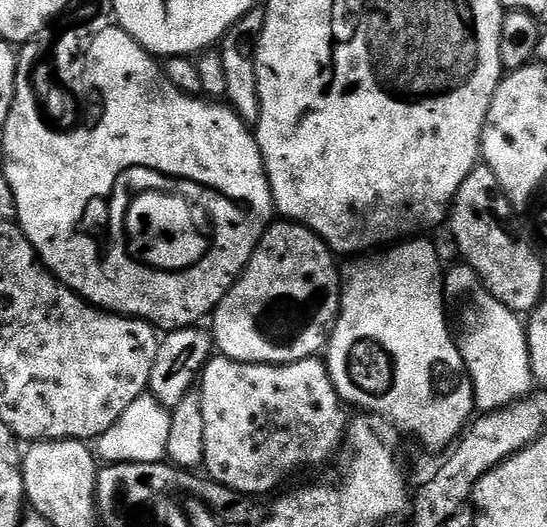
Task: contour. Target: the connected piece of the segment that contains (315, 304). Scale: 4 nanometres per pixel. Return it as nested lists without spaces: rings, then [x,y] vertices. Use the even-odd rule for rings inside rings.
[[[278,220],[267,226],[264,236],[258,241],[258,247],[252,252],[248,264],[234,280],[234,287],[224,296],[224,300],[216,307],[212,315],[212,337],[217,353],[224,358],[231,358],[237,362],[299,362],[305,358],[313,358],[325,351],[329,340],[330,331],[334,328],[334,322],[338,318],[338,305],[342,303],[342,288],[340,285],[340,266],[336,263],[335,255],[329,246],[314,234],[308,227],[299,226],[297,222]]]

